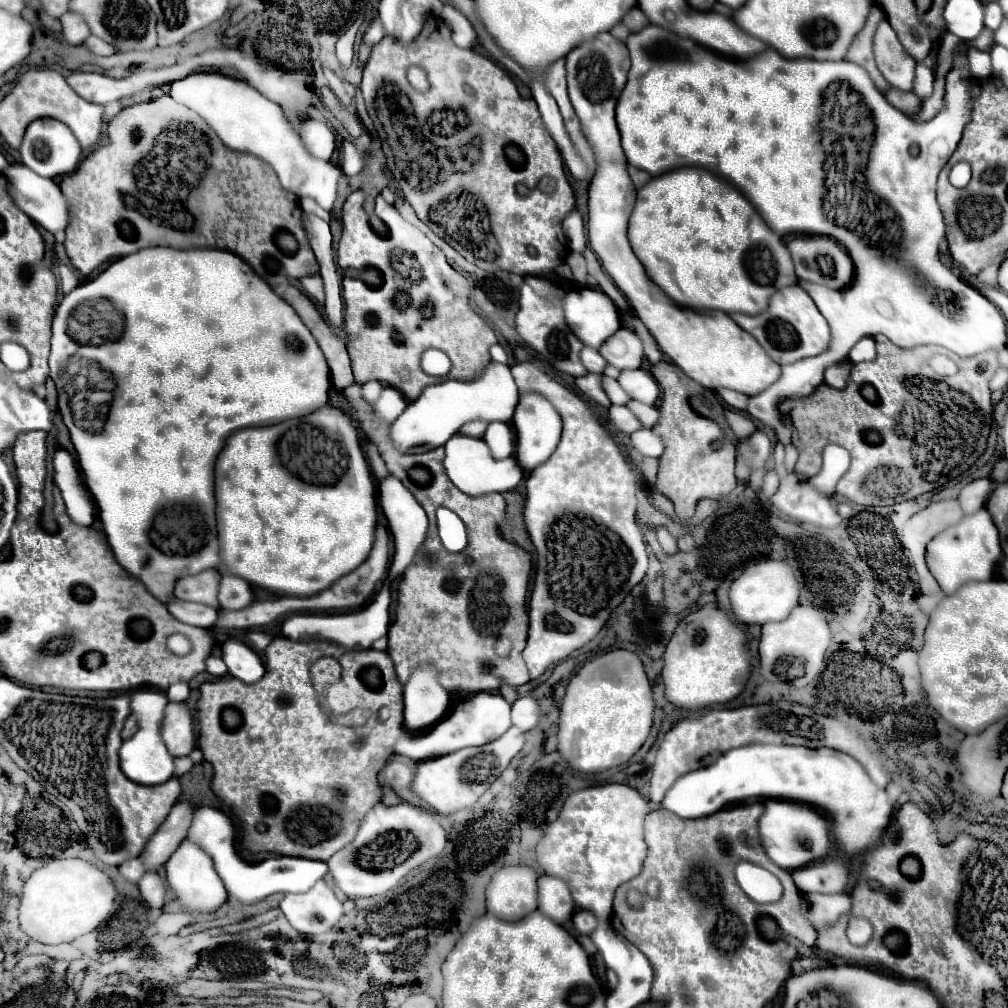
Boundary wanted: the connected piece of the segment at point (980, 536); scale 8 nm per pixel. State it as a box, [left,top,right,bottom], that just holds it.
[927,508,1003,594]

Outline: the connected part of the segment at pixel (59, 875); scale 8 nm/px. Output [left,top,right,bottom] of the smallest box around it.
[21,858,117,944]

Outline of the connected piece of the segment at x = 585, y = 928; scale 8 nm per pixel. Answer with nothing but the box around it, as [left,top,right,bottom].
[573,910,597,936]

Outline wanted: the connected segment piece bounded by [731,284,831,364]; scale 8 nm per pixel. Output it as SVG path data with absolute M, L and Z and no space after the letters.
M797 284L785 290L777 290L777 294L773 294L769 308L765 312L757 316L731 314L731 318L743 330L747 330L765 348L765 352L779 364L791 364L803 358L819 356L827 352L831 344L831 330L829 330L827 320L821 316L811 296L805 290L801 290L801 286Z

